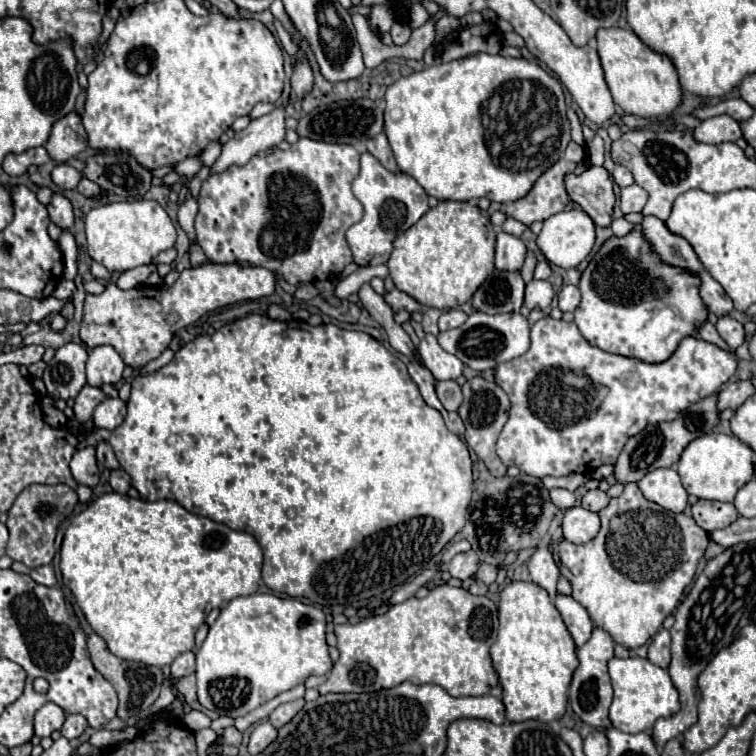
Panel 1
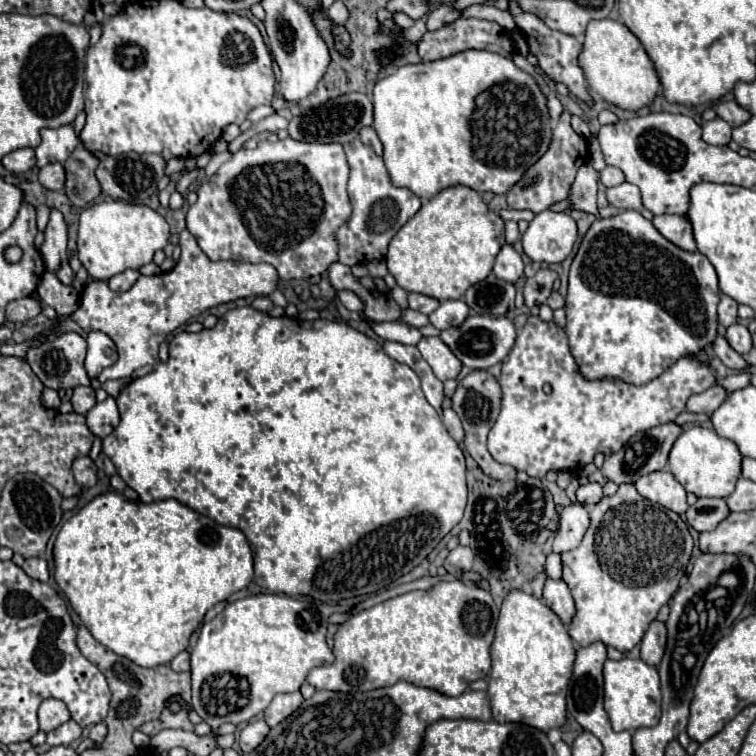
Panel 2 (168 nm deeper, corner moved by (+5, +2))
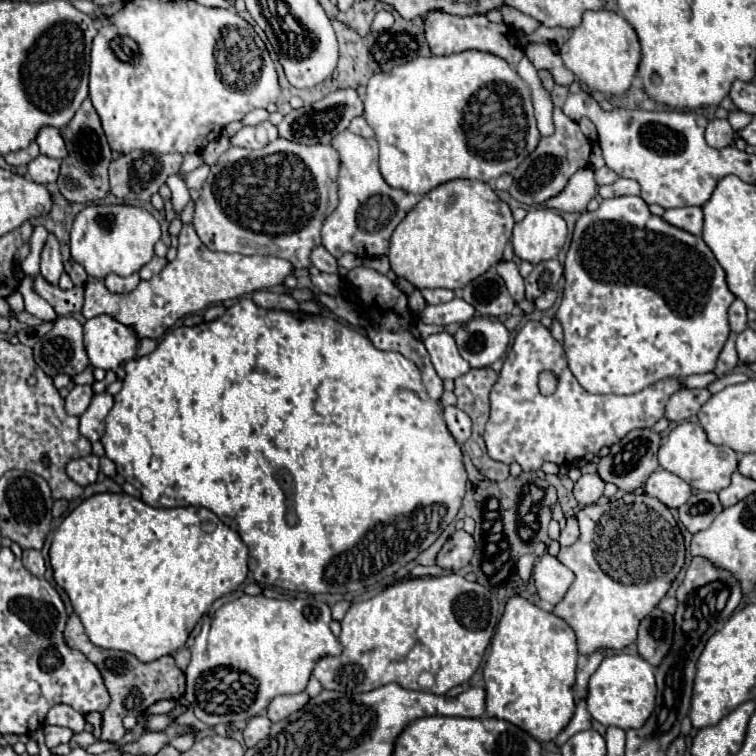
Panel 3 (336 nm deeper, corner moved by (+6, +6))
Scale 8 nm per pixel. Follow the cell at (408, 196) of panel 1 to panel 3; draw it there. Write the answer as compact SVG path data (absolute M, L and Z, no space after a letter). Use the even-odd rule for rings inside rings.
M349 130L341 132L331 140L331 146L337 148L341 156L339 170L339 206L333 214L327 216L321 238L323 246L335 256L341 258L347 252L353 252L359 258L385 256L389 250L389 238L395 226L407 216L407 212L417 204L417 196L399 188L391 188L377 166L377 140L361 138Z

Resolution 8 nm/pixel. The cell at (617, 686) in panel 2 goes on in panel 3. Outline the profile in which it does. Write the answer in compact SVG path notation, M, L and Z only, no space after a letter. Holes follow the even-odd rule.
M611 654L607 656L589 680L589 714L603 726L617 726L623 730L641 728L655 706L655 668L639 654Z

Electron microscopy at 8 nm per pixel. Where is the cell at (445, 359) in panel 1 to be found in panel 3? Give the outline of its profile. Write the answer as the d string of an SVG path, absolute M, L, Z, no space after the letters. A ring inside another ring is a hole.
M445 332L431 334L431 336L423 338L423 344L425 344L425 348L431 356L433 368L441 380L447 380L447 378L455 380L457 376L465 374L471 368L469 362L461 358L451 334L445 334Z

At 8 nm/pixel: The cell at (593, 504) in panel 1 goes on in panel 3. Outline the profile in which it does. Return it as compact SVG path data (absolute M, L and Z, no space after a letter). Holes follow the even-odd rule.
M583 474L575 482L573 494L575 494L575 498L577 498L579 504L587 506L587 504L597 502L603 496L603 488L605 488L605 482L601 480L599 474Z

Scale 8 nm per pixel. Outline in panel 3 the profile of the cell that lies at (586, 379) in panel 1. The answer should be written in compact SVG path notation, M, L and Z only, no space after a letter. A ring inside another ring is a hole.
M529 320L515 336L491 390L491 416L485 426L485 444L493 460L505 464L517 462L525 472L537 472L543 462L555 462L559 466L573 464L587 452L597 454L601 446L621 442L635 428L651 428L663 418L667 400L681 388L681 380L663 378L629 396L591 394L569 372L563 346L551 336L551 330L537 320ZM541 370L551 370L559 376L559 386L551 396L543 396L537 388Z

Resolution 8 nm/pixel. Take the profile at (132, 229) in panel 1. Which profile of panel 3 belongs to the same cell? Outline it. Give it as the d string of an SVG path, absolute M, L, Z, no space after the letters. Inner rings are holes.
M125 204L87 206L75 216L71 228L71 258L97 280L103 280L111 272L129 276L153 258L153 246L159 238L161 226L145 208Z

